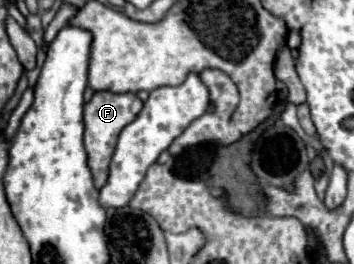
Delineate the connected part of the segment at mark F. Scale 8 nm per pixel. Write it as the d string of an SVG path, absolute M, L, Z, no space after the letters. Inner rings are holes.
M96 91L88 103L84 103L84 147L88 153L88 167L94 177L96 189L102 189L108 179L108 165L112 153L116 149L116 141L120 131L134 121L140 113L142 101L136 93L112 93L112 91Z

